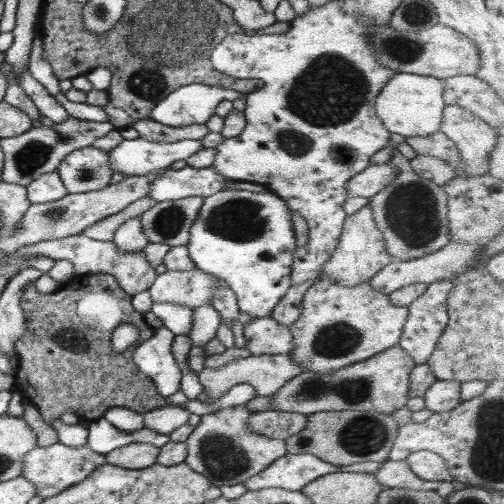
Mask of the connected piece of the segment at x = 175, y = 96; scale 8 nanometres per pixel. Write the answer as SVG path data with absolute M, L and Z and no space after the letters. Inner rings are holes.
M187 84L173 90L162 102L152 107L150 116L160 124L168 126L190 126L190 124L206 124L219 102L244 97L244 93L226 87Z

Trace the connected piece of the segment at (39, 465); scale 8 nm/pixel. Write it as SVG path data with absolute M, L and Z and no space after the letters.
M55 443L51 446L36 447L26 453L21 475L35 486L36 494L45 499L82 482L94 469L104 463L106 463L105 454L93 452L87 445L74 448Z

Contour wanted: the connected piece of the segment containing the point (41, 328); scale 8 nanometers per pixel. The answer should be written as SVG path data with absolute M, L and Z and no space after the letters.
M75 274L61 289L50 294L38 292L33 283L27 284L20 297L20 308L26 318L26 333L14 345L15 354L18 355L18 368L12 391L36 405L42 420L48 424L52 424L55 418L64 413L94 421L102 417L110 407L128 407L143 415L146 411L146 377L131 362L130 357L122 352L115 352L111 344L112 333L122 324L138 327L140 338L135 346L140 346L155 334L155 330L146 324L144 316L134 310L131 301L131 295L122 290L111 274Z

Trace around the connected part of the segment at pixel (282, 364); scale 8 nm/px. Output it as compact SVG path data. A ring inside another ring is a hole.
M261 354L251 355L246 358L234 358L234 360L226 363L222 367L216 369L204 368L199 374L198 379L203 385L206 392L206 400L209 404L218 402L232 387L238 384L247 383L255 388L258 396L271 396L278 392L288 380L302 374L306 371L304 367L300 367L294 358L290 358L289 354Z

